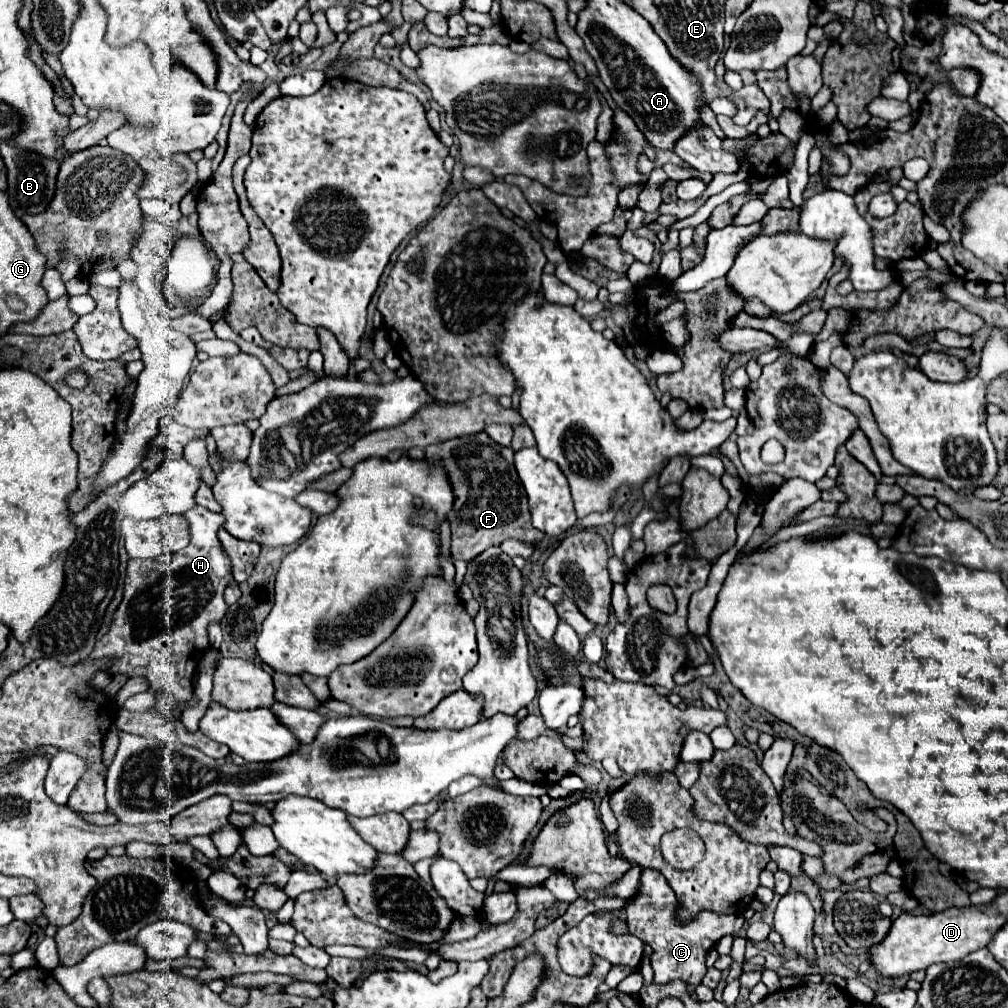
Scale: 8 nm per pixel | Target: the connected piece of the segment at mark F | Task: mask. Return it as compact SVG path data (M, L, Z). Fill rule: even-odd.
M485 432L453 438L441 444L431 444L425 448L427 460L443 460L443 466L451 478L455 492L455 506L449 514L451 524L451 554L455 560L471 560L489 546L497 546L507 538L517 538L525 542L541 542L541 534L531 524L529 502L525 490L515 472L513 450L493 442Z

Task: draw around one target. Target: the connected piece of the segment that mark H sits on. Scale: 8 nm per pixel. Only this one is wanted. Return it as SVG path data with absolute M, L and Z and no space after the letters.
M193 506L183 518L189 524L189 546L155 560L129 560L123 600L113 614L109 632L95 642L87 658L109 658L111 662L105 668L107 674L125 674L129 678L143 676L149 680L151 690L161 690L163 682L169 684L165 692L173 696L173 708L191 698L191 680L197 662L211 646L207 628L225 616L227 604L223 600L223 590L229 580L233 580L231 562L217 540L217 530L225 522L223 514Z

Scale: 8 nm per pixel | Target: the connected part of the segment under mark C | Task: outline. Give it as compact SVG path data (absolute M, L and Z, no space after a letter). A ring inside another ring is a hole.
M641 868L641 890L633 898L627 898L625 904L625 922L629 926L629 932L637 938L641 938L645 944L653 948L651 966L655 972L655 982L665 984L671 980L683 980L687 984L699 986L707 966L705 966L705 954L717 944L719 938L725 934L737 934L737 930L743 926L745 918L741 914L713 914L713 912L701 912L691 922L677 922L675 918L675 894L669 888L665 876L653 868Z

